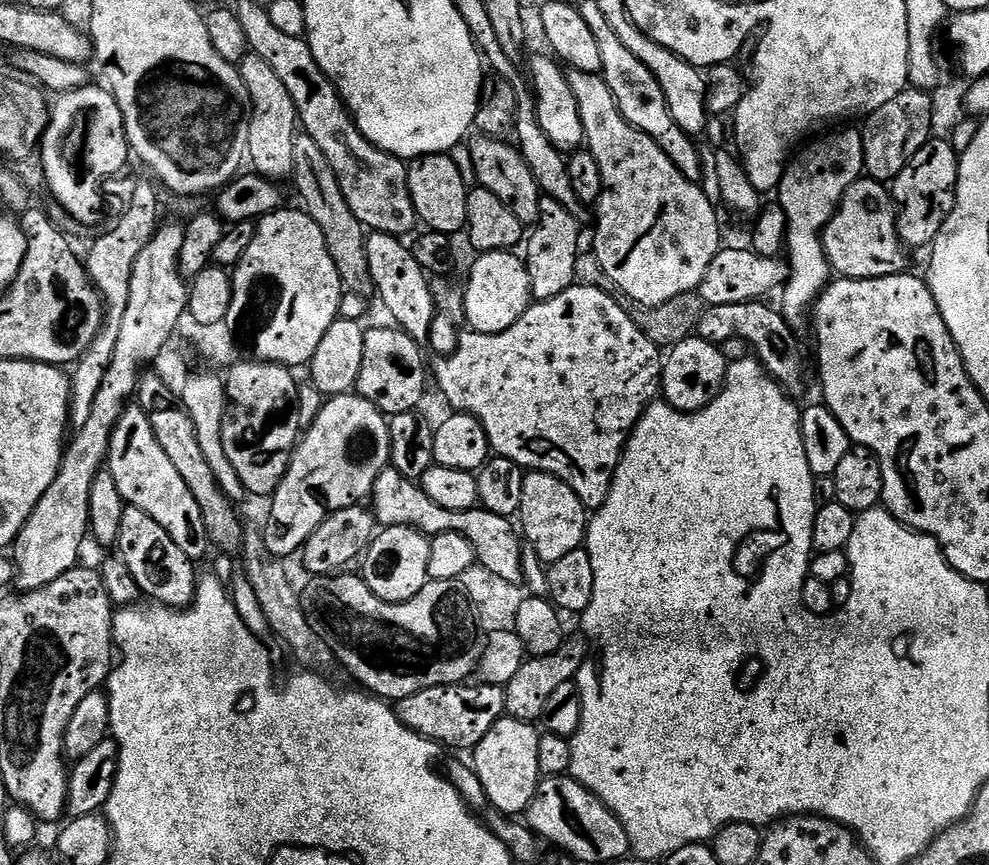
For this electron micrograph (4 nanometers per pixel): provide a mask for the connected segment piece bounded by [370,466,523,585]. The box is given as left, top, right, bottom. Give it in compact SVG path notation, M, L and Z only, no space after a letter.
M391 466L378 474L370 495L370 507L381 529L406 526L423 532L429 538L447 532L462 534L462 538L466 538L466 542L474 546L476 564L479 567L490 570L490 574L498 574L498 578L504 578L511 584L519 585L522 581L522 540L518 535L517 525L507 516L488 512L483 506L461 512L445 510L424 493L417 481L408 480L397 468Z

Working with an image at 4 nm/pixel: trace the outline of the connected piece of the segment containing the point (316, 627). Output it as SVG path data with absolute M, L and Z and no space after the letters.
M348 574L309 579L309 584L304 590L302 588L302 601L310 629L323 639L333 652L335 663L341 664L360 683L357 685L361 689L385 702L395 702L410 698L410 694L418 694L418 690L430 690L430 686L463 685L464 679L479 669L482 632L460 580L429 580L418 594L414 594L414 598L391 604L382 602L382 598L378 598L378 594L374 594L359 575L344 575Z

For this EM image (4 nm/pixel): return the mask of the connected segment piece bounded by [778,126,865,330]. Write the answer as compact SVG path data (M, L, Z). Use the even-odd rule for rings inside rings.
M852 126L845 132L832 130L821 135L821 140L813 139L809 148L801 147L800 160L793 159L784 170L778 189L778 203L788 219L786 241L786 263L788 280L784 283L784 321L793 330L807 329L810 324L812 309L816 299L824 293L834 273L824 253L824 227L836 213L840 199L854 181L865 175L864 170L864 137ZM804 148L804 149L803 149ZM780 196L780 197L779 197ZM788 254L788 256L787 256Z

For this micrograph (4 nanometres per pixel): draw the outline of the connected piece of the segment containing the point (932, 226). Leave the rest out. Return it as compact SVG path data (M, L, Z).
M933 138L891 181L892 203L896 205L896 229L900 241L909 249L927 249L942 230L946 218L956 205L956 183L960 173L960 156L947 139Z

